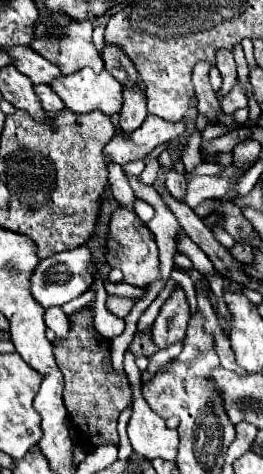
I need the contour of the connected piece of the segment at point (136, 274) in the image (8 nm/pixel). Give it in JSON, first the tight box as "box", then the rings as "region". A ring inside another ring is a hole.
{"box":[105,209,161,289],"region":[[[115,209],[111,223],[109,223],[109,231],[107,231],[107,239],[105,239],[105,259],[109,267],[117,267],[123,271],[123,279],[125,283],[133,285],[133,287],[141,287],[147,289],[151,283],[161,279],[159,273],[159,257],[157,257],[157,243],[153,233],[141,225],[141,221],[137,219],[135,213],[127,211],[127,209]]]}

